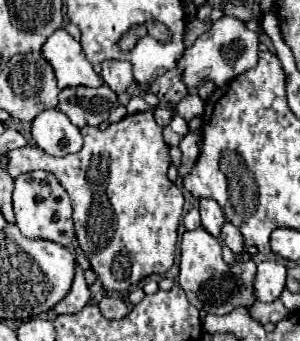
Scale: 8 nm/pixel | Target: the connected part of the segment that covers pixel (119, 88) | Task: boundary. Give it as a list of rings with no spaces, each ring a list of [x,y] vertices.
[[[112,60],[104,64],[102,68],[102,80],[108,84],[116,94],[122,94],[128,90],[128,86],[134,82],[132,76],[132,66],[124,60]]]

